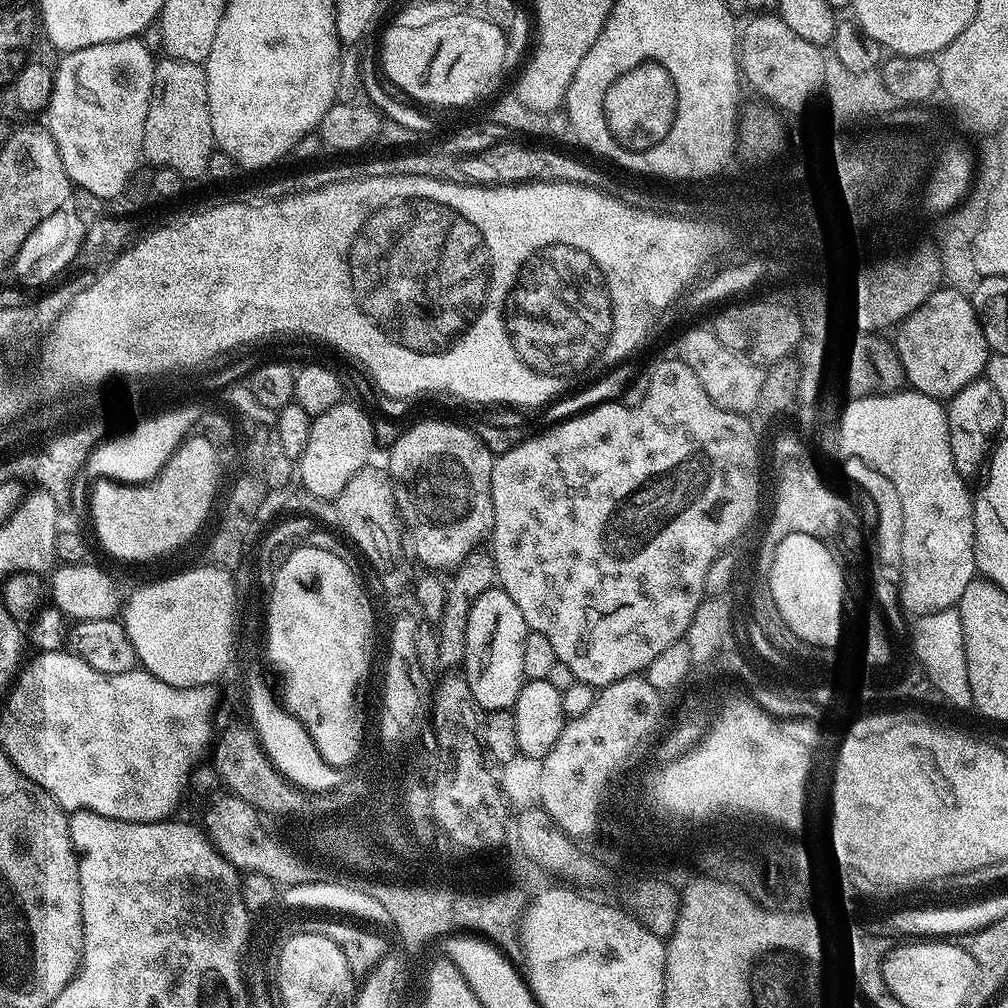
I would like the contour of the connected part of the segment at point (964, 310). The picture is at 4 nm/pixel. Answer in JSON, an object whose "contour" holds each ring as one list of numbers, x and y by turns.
{"contour":[[951,286,941,287,932,293,927,304,899,325,898,331,900,341,896,340,894,345,907,381,923,396,951,398,985,375,990,349,972,301,965,293]]}

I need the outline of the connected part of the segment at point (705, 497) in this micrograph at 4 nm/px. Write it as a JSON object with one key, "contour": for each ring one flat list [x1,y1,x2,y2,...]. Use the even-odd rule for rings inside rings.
{"contour":[[675,358,658,361,652,368,652,377,648,380,648,389,645,390,644,397,637,404,620,403,598,404,595,408,589,408,587,412,581,412,579,416,573,416,551,425,547,430,544,430,548,432,542,433,541,436,529,435,518,446,514,446,514,450,495,457,492,462,494,526,490,533,490,545,492,544,490,555,496,564,496,580,499,587,503,588,506,594,510,594,510,598,514,598,514,606,518,606,518,610,522,610,522,618,526,618,529,629,543,634,550,641,550,646,554,646,556,659,561,660,566,666,570,666,570,670,574,670,579,683,591,684,597,690,605,688,608,684,613,684,615,680,625,680,628,676,643,673,650,666,650,662,654,662,654,658,658,658,658,654,662,654,662,650,666,650,666,646,679,644,685,639,687,627,690,626,691,619,694,618,694,612,698,610,700,602,705,599,704,583,712,572,712,566,714,567,717,563,720,548,723,548,724,544,728,544,728,541,733,541,733,537,741,533,741,529,744,528,745,521,750,515,751,497,755,493,755,452,752,452,752,436,749,436,748,426,744,424,743,420,737,420,735,416,729,416,728,413,720,412,720,409,712,407,710,394,706,394,706,390,702,390,702,382,698,382,698,374,694,374,694,370,690,370,690,366,686,366,686,362]]}

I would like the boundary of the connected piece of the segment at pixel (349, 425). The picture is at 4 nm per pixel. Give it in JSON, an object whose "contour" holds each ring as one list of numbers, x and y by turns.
{"contour":[[341,402,312,421,306,450,298,461,298,480,304,483,309,497,315,498,319,492,329,492,333,498,339,496,346,482,350,482,358,470,366,467,368,455,374,452,373,417,367,416,358,405,348,403]]}

